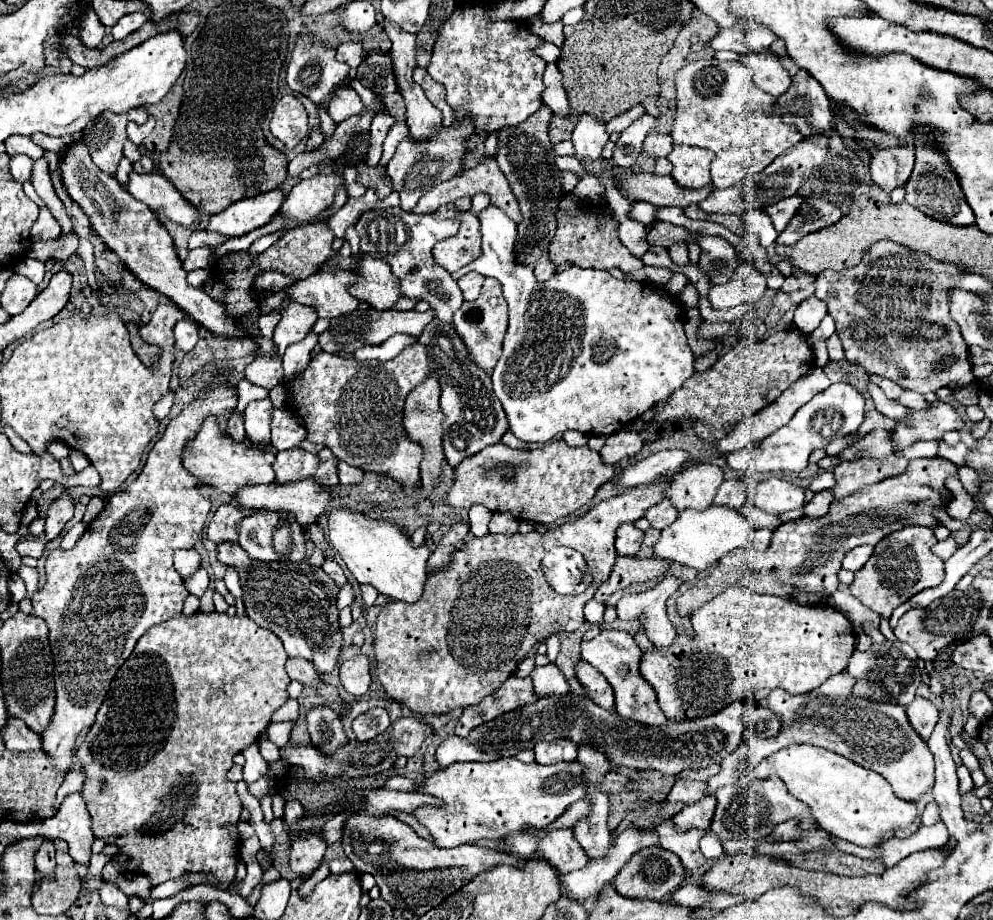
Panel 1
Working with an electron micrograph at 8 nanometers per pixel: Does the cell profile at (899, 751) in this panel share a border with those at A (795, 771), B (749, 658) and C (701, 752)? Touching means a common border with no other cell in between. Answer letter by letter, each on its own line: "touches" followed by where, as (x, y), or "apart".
A: touches (842, 756)
B: touches (803, 692)
C: touches (730, 751)

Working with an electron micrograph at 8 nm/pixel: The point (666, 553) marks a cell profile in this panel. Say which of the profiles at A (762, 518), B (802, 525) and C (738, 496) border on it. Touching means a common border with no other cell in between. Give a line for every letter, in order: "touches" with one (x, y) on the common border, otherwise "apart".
A: touches (746, 518)
B: touches (725, 554)
C: touches (726, 506)

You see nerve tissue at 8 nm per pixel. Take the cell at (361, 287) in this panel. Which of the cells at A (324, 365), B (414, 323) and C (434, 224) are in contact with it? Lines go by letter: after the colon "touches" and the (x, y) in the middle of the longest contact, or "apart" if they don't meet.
A: apart
B: touches (381, 310)
C: touches (387, 265)

